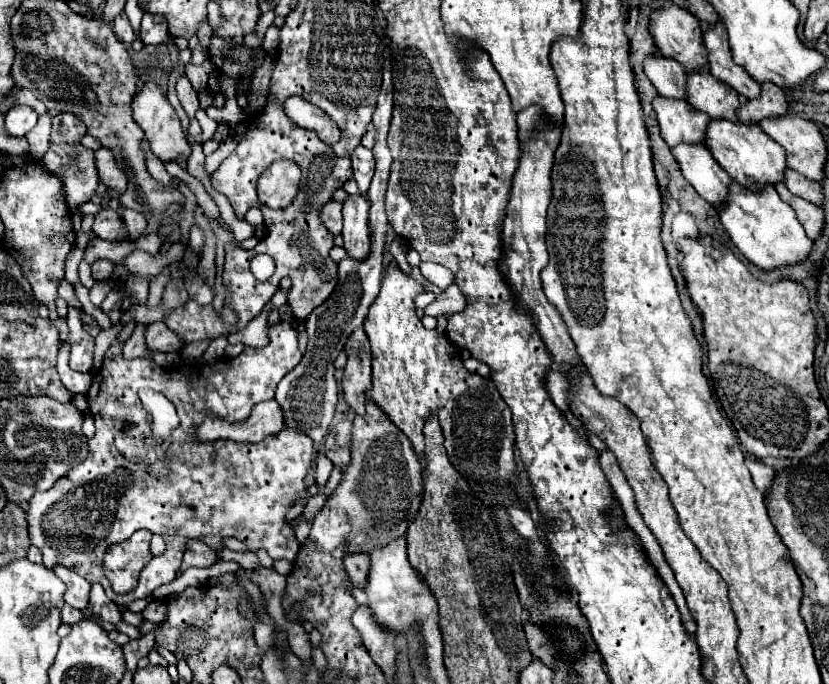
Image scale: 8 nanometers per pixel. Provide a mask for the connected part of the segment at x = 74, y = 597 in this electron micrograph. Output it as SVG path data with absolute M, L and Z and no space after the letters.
M55 565L53 571L55 571L55 575L67 585L65 603L69 603L69 605L75 607L75 609L85 609L85 607L87 607L87 601L89 601L91 583L87 583L81 575L77 575L75 571L71 571L71 567Z

